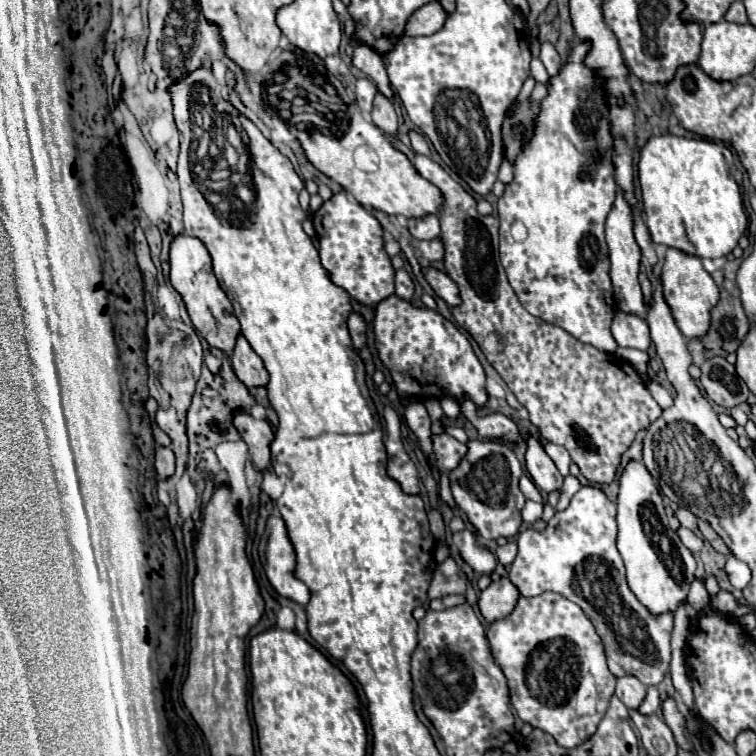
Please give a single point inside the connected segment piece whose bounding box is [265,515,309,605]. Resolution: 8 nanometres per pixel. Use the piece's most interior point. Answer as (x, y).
(280, 568)

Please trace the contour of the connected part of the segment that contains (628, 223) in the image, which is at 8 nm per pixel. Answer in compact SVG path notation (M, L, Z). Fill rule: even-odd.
M617 195L615 203L613 203L613 209L607 215L605 237L607 237L607 245L609 245L609 259L611 259L611 271L609 273L611 273L611 281L613 281L613 289L615 289L617 307L621 311L645 317L643 295L641 295L641 287L639 287L639 281L637 281L641 249L639 249L639 245L635 241L635 235L633 235L633 209L627 203L625 195Z

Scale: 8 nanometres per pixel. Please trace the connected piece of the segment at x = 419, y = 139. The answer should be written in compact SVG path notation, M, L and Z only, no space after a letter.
M409 131L409 139L411 139L411 145L413 145L415 153L421 153L421 155L431 157L429 145L427 145L427 141L425 141L425 137L423 137L423 135L419 135L417 131Z

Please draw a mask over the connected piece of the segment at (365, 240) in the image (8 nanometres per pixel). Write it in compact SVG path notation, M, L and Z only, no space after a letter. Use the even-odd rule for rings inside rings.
M335 193L319 211L313 213L313 225L319 237L321 263L331 273L335 285L343 287L359 303L371 307L393 295L395 269L385 253L383 229L367 209L363 209L347 193Z

